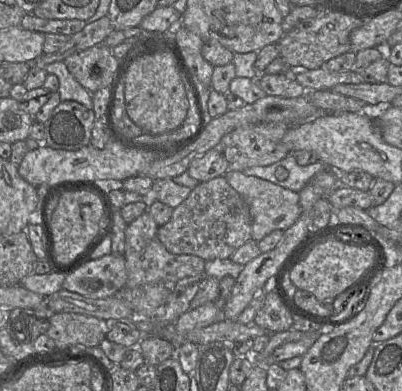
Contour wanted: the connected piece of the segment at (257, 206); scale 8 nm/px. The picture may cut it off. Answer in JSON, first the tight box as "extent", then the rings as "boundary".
{"extent":[224,170,301,241],"boundary":[[[228,170],[224,176],[230,186],[243,197],[249,206],[254,240],[260,241],[274,230],[285,231],[299,219],[301,215],[299,192],[255,176],[247,176],[242,171]]]}

